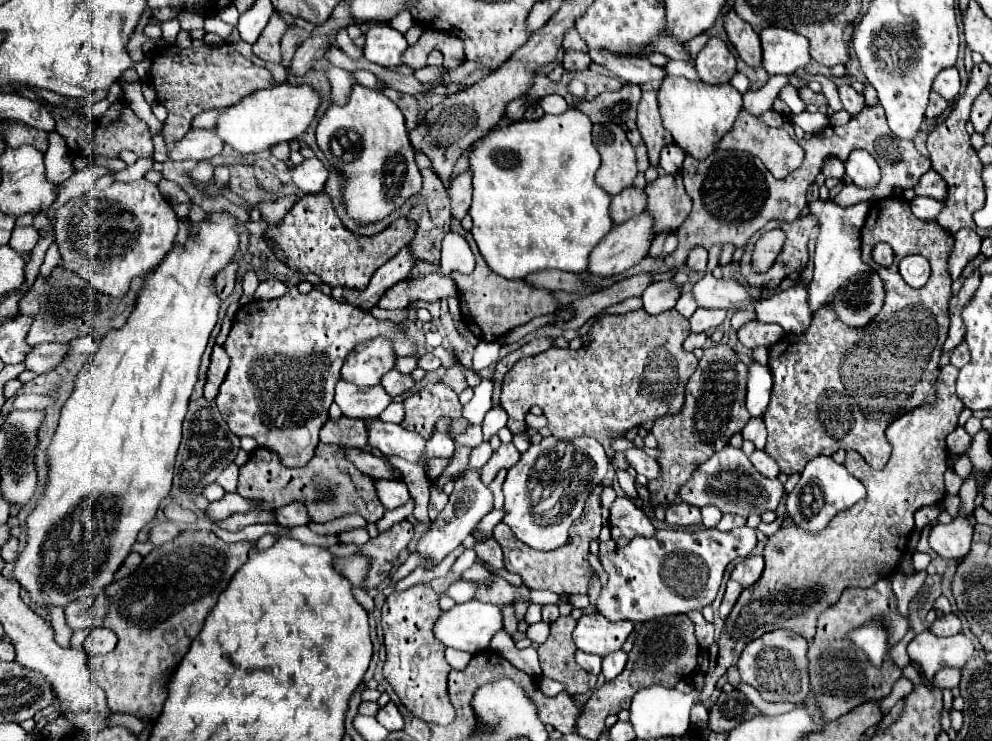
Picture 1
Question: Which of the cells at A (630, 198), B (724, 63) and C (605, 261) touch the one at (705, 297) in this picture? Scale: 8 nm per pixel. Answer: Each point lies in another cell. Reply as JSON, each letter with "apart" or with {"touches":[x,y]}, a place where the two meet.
{"A":"apart","B":"apart","C":"apart"}

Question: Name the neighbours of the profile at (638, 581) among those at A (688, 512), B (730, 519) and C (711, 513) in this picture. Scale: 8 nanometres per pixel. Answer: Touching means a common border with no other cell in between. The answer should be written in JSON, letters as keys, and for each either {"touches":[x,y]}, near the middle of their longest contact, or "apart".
{"A":{"touches":[685,528]},"B":{"touches":[730,529]},"C":{"touches":[708,527]}}

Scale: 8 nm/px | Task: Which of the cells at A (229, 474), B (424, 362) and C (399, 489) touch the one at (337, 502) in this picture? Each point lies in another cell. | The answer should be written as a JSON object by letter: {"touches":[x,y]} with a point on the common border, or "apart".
{"A":{"touches":[237,479]},"B":"apart","C":{"touches":[378,496]}}

